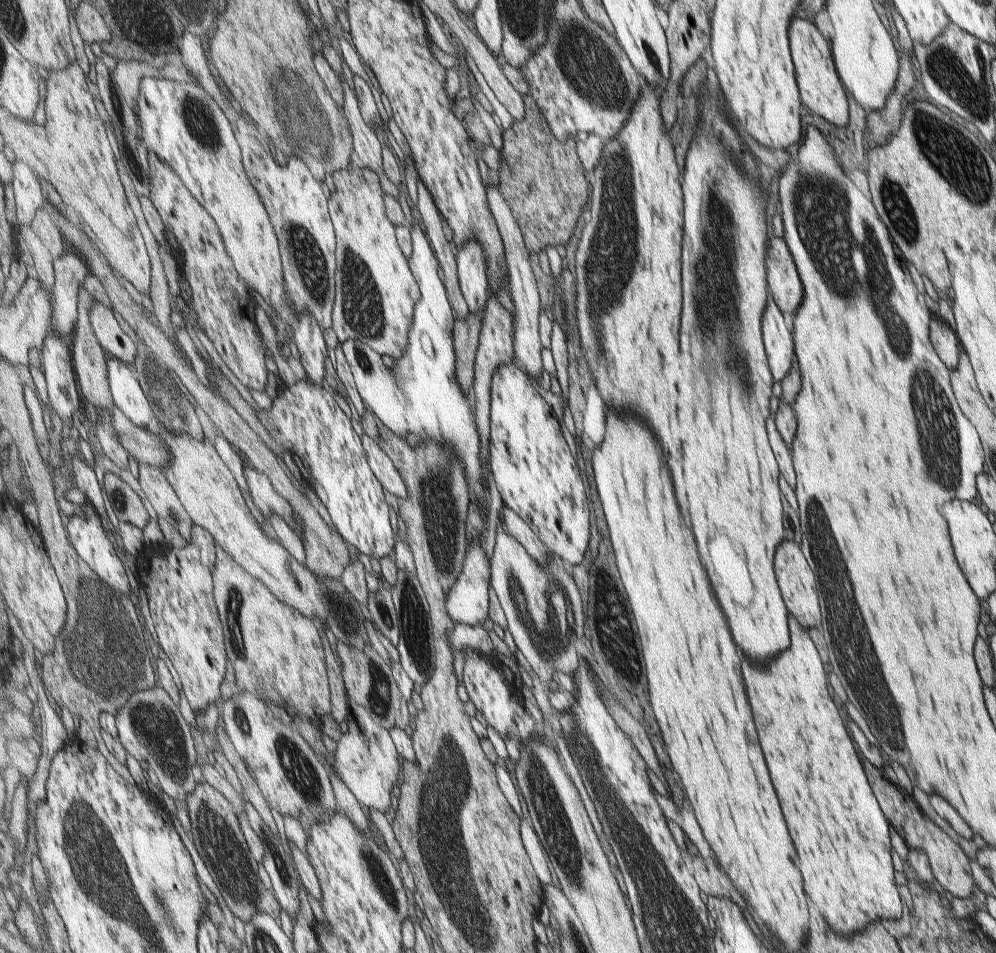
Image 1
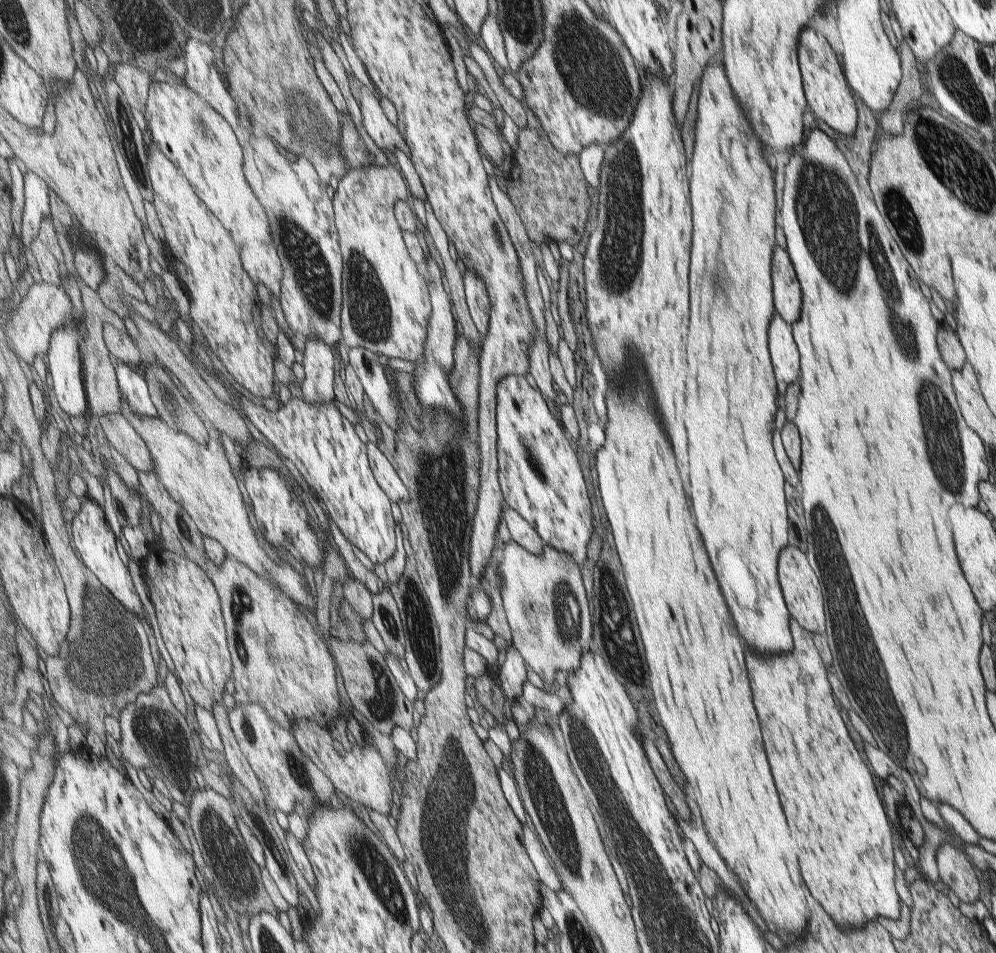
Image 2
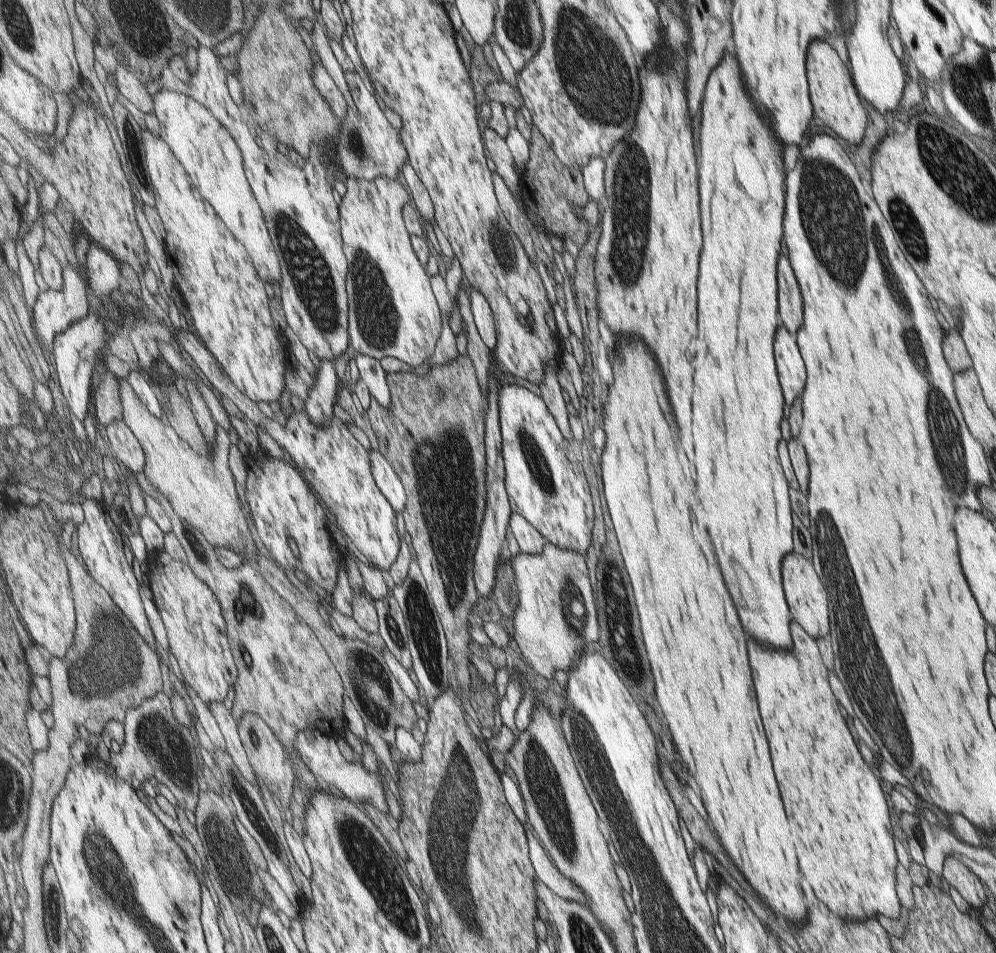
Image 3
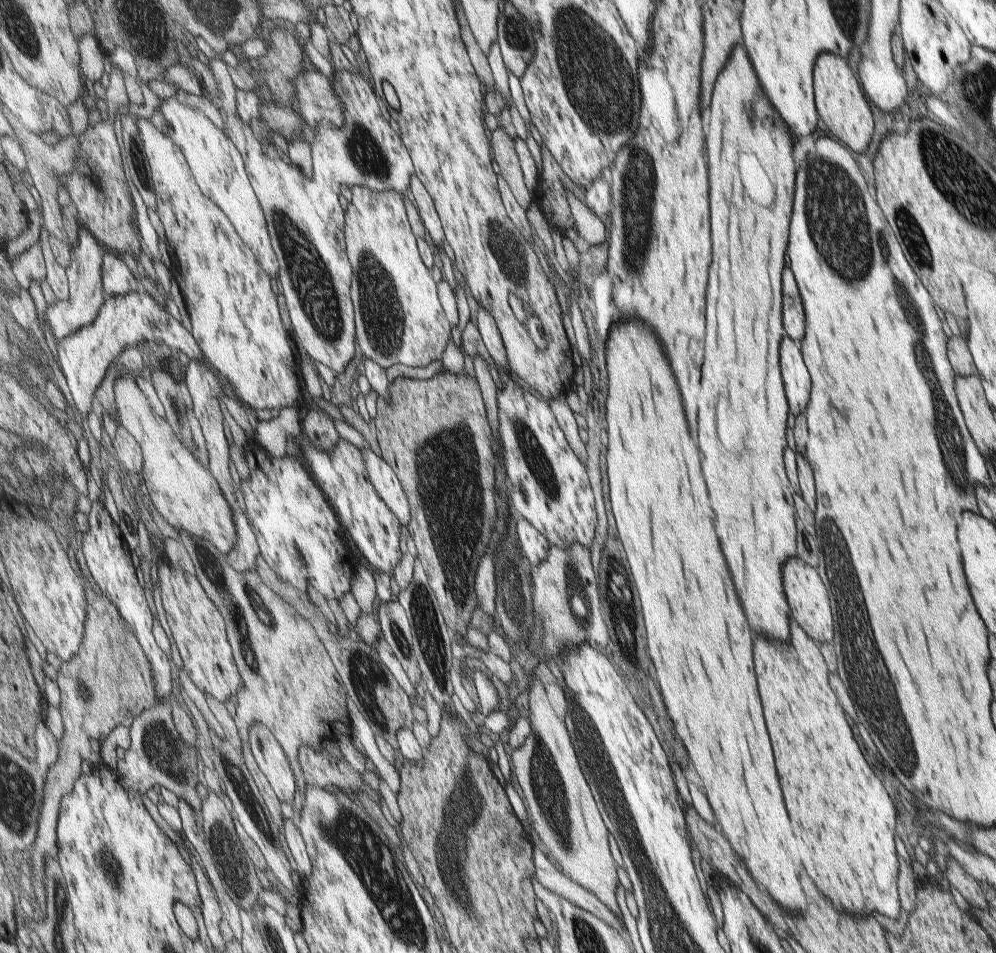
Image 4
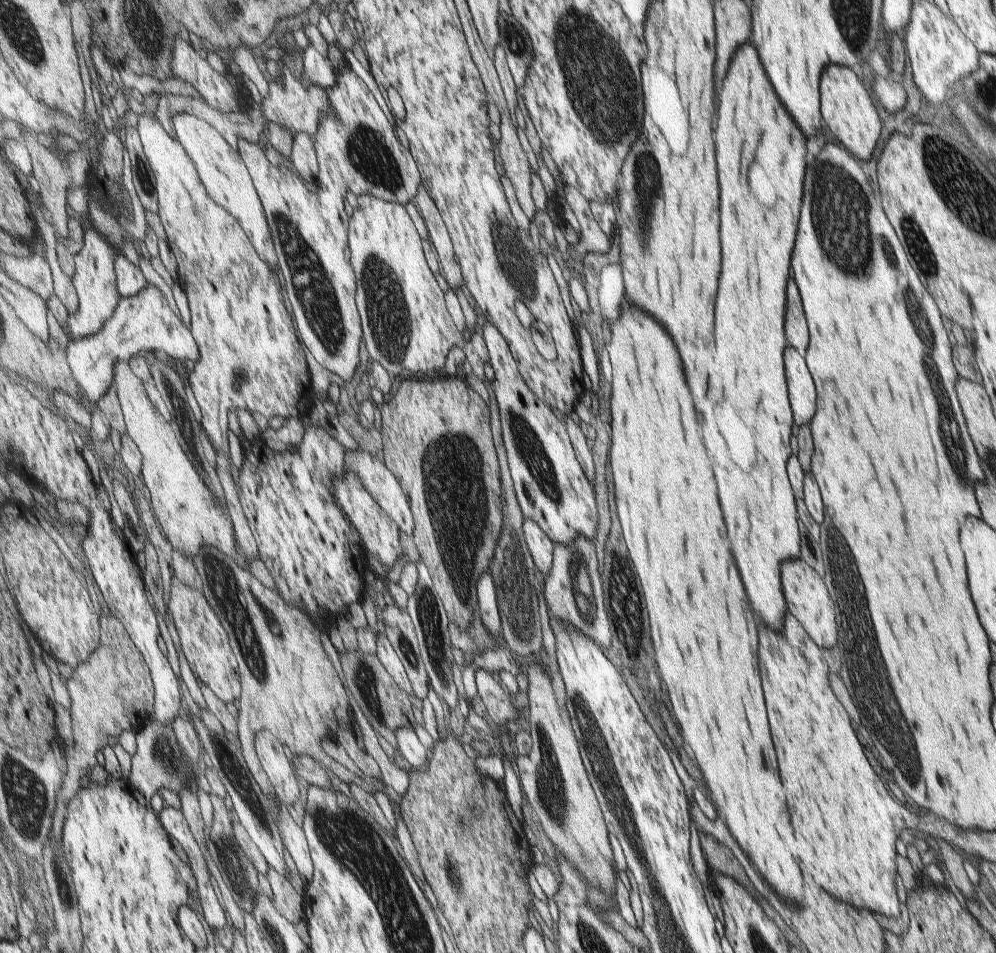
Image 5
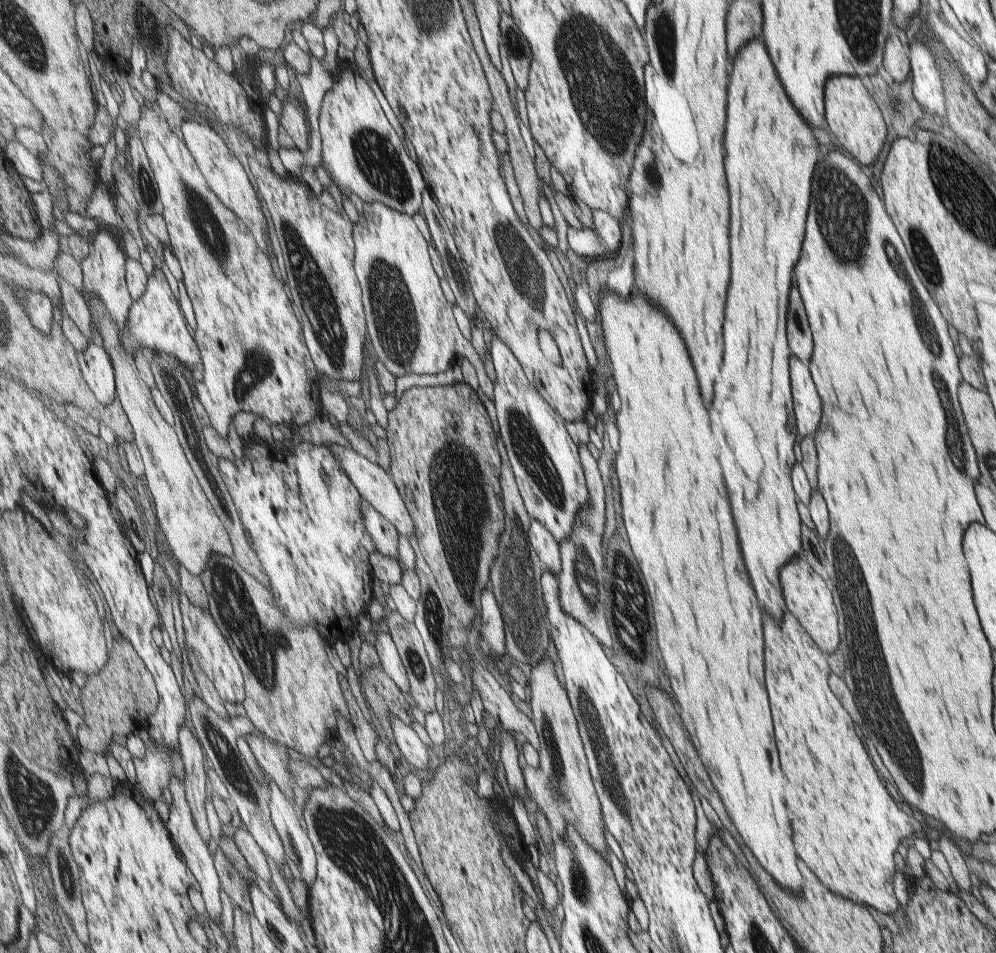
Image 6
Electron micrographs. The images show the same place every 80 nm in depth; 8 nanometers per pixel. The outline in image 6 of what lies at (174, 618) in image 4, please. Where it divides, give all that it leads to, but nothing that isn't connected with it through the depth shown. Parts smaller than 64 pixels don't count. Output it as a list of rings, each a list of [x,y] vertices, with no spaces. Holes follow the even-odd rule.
[[[186,594],[181,596],[181,604],[183,604],[183,616],[185,616],[185,628],[187,628],[187,646],[195,653],[203,670],[211,678],[225,702],[231,702],[231,704],[245,702],[243,671],[239,663],[235,661],[235,655],[226,636],[219,626],[213,622],[211,615],[195,606]]]

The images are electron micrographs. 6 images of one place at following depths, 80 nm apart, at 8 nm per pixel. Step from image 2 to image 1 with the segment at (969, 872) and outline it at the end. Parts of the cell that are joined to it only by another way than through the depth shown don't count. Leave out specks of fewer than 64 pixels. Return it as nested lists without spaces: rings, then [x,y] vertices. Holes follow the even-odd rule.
[[[863,762],[863,770],[867,774],[867,780],[869,780],[871,788],[873,788],[873,794],[877,798],[877,802],[879,802],[881,812],[890,820],[891,826],[895,827],[897,834],[904,840],[907,848],[924,850],[933,878],[937,880],[944,890],[950,892],[953,897],[966,899],[967,896],[971,896],[971,890],[973,890],[971,882],[973,880],[971,880],[971,874],[969,874],[967,856],[961,852],[961,848],[953,840],[949,840],[949,837],[938,825],[934,825],[928,820],[910,796],[904,795],[900,788],[895,790],[895,786],[891,786],[879,774],[879,770],[871,768],[867,762]]]

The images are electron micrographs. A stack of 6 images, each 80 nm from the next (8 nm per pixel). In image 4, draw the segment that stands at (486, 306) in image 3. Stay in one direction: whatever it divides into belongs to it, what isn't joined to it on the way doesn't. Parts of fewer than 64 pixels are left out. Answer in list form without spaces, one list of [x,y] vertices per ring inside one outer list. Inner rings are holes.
[[[478,304],[477,330],[499,372],[497,406],[499,406],[500,453],[509,478],[512,512],[530,520],[559,548],[569,548],[576,542],[591,548],[597,532],[594,484],[589,480],[585,465],[567,440],[551,404],[531,392],[523,391],[510,379],[507,352],[497,321]]]

